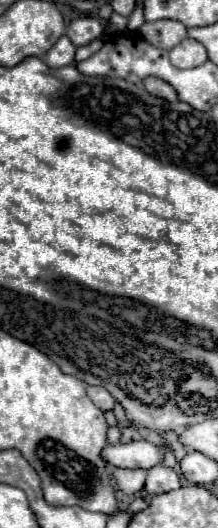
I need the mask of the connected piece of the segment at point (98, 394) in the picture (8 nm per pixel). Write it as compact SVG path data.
M87 387L87 395L95 403L95 407L99 407L101 411L113 409L115 399L113 399L113 395L105 387Z

